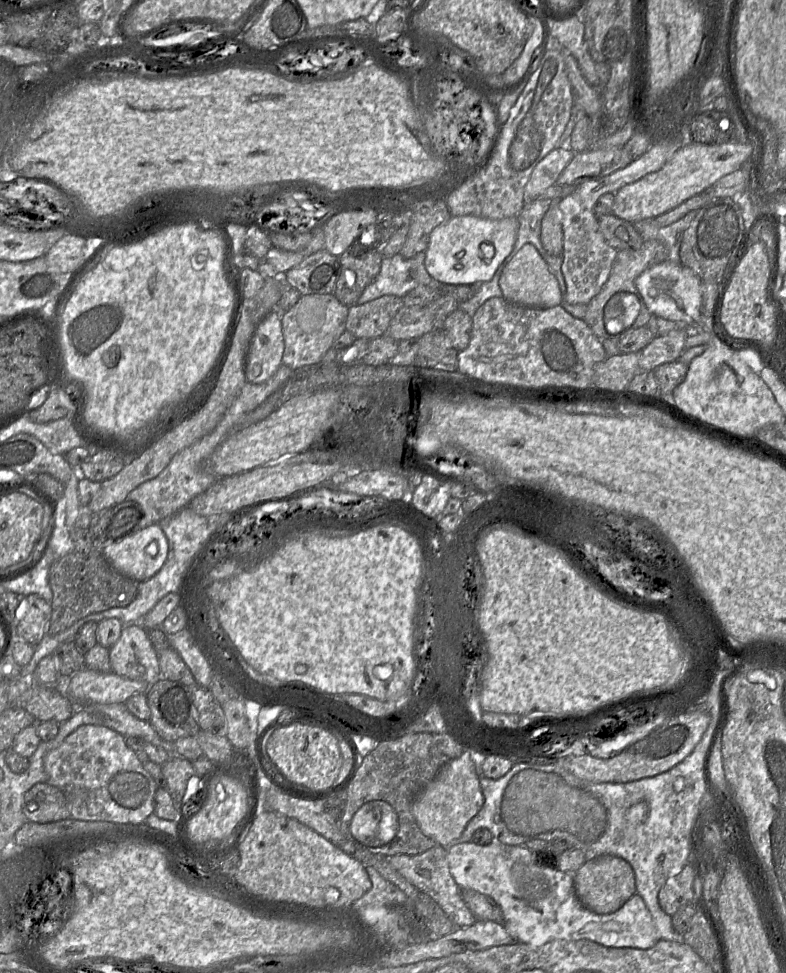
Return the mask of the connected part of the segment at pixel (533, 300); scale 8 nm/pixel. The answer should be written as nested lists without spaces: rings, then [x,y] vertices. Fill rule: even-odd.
[[[530,243],[523,245],[505,266],[499,278],[499,286],[503,298],[509,303],[519,306],[551,308],[560,305],[563,301],[563,294],[556,277],[537,248]]]

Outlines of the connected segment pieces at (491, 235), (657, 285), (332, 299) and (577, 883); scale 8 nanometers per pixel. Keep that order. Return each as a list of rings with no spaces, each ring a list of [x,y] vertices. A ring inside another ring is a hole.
[[[472,215],[451,216],[431,232],[425,250],[425,268],[436,282],[443,284],[472,285],[488,282],[512,252],[518,229],[518,217],[494,220]]]
[[[666,260],[642,272],[636,278],[635,286],[653,316],[685,326],[706,325],[702,324],[701,279],[690,268]]]
[[[334,294],[302,295],[281,318],[285,345],[282,364],[295,370],[320,363],[334,341],[346,330],[348,310],[349,307]]]
[[[602,855],[588,859],[573,873],[574,888],[580,902],[590,911],[604,915],[619,910],[635,893],[635,874],[631,865],[621,857]]]

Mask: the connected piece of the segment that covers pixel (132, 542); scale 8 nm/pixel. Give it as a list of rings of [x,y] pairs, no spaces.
[[[155,523],[119,542],[108,545],[102,553],[119,573],[142,582],[153,577],[165,564],[168,540]]]

